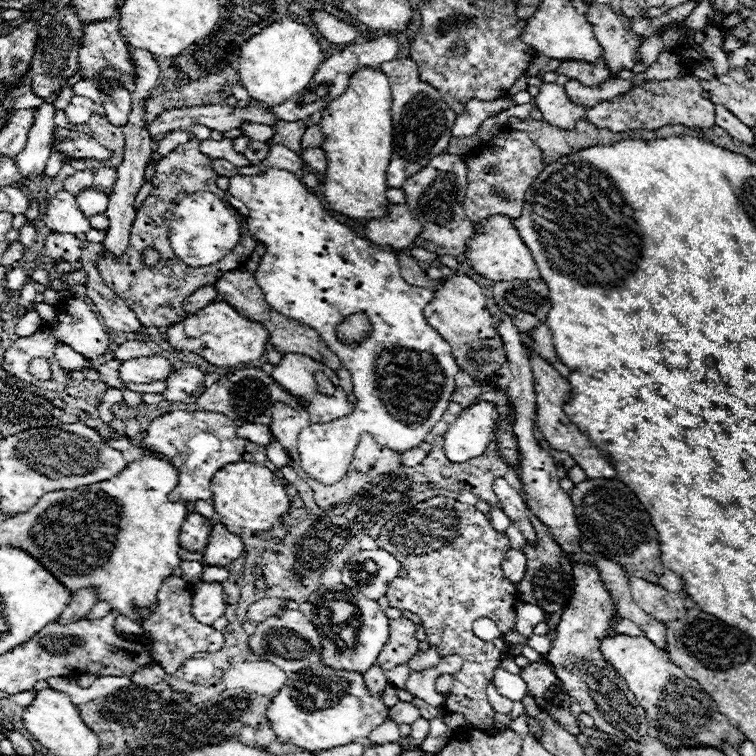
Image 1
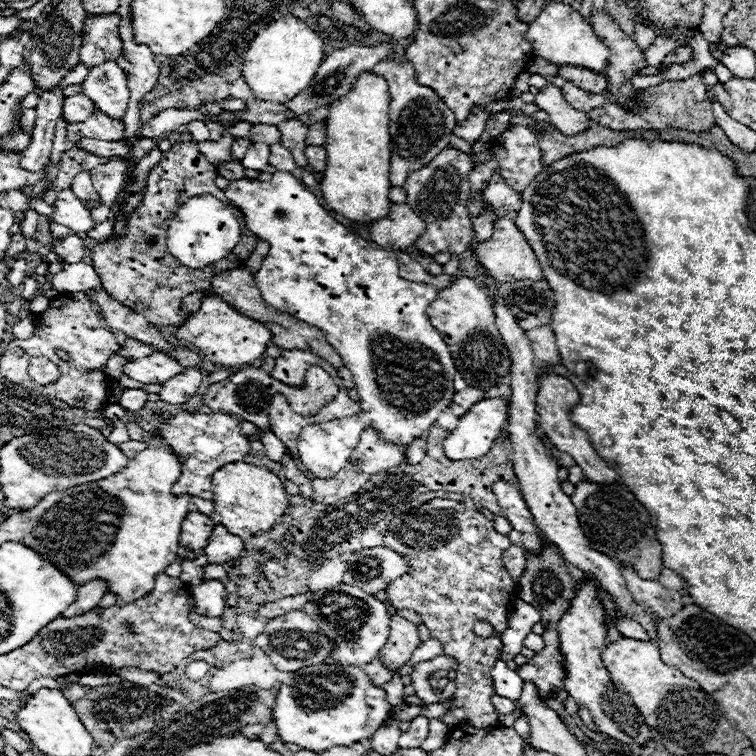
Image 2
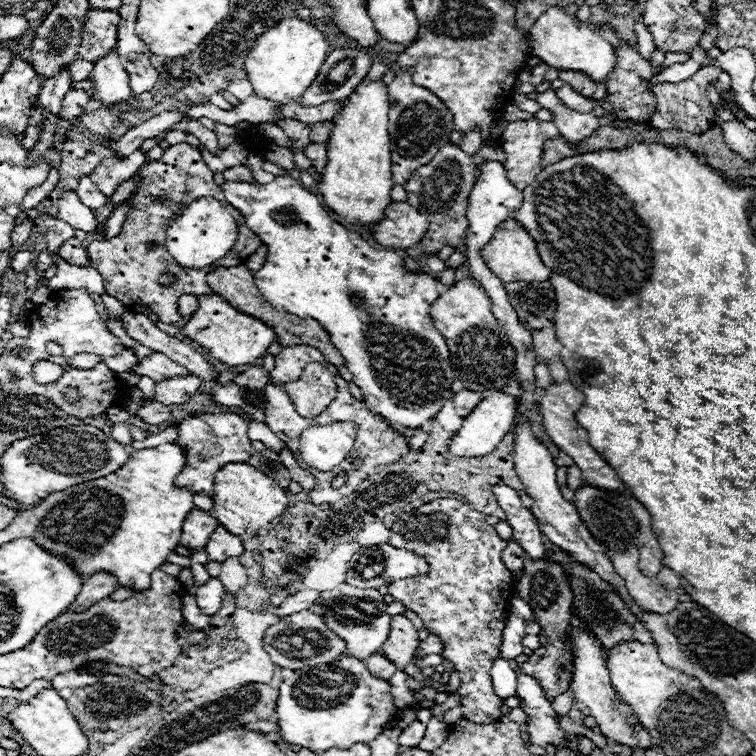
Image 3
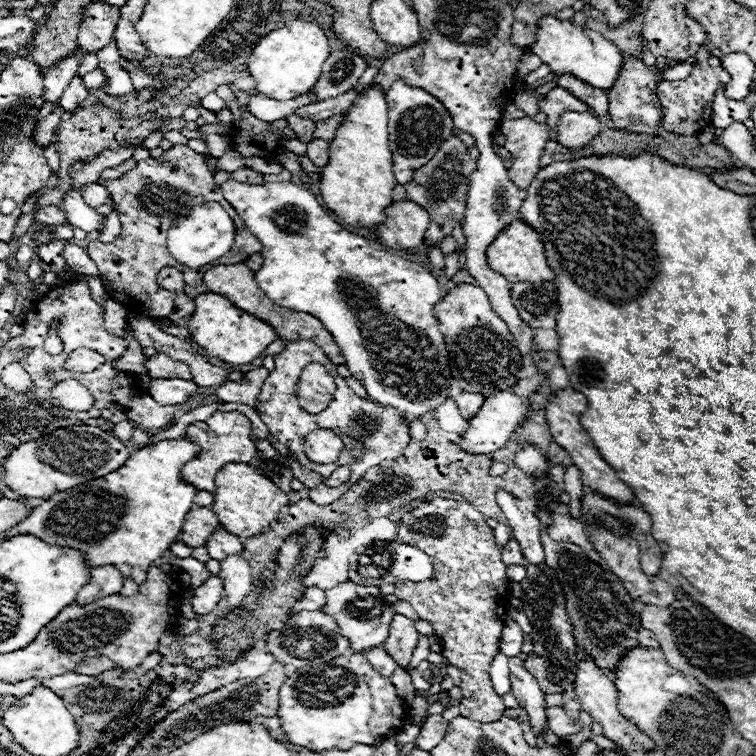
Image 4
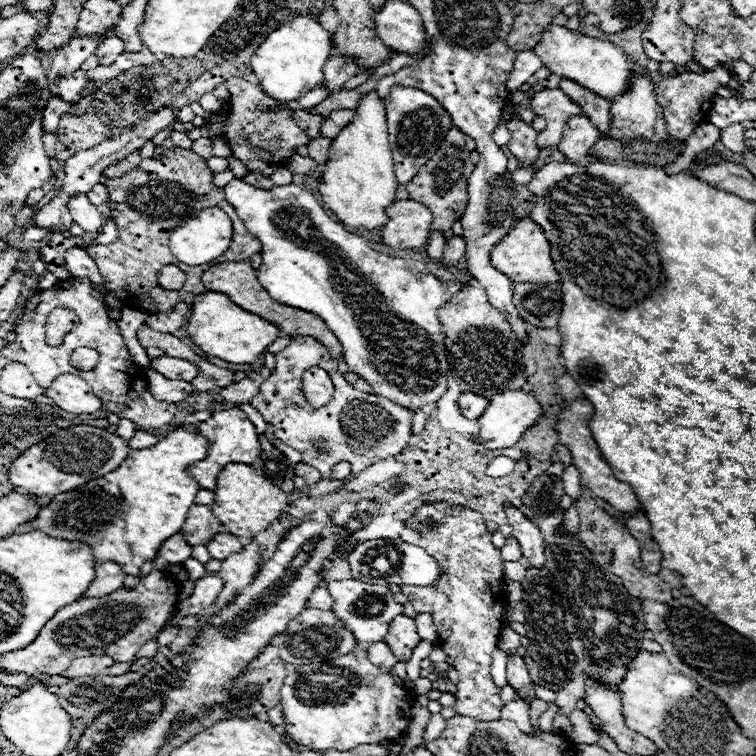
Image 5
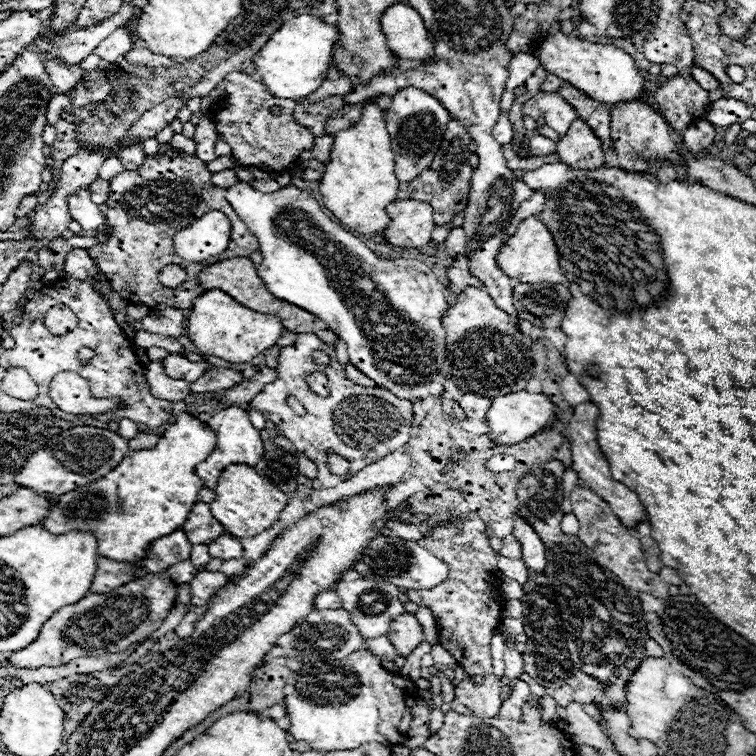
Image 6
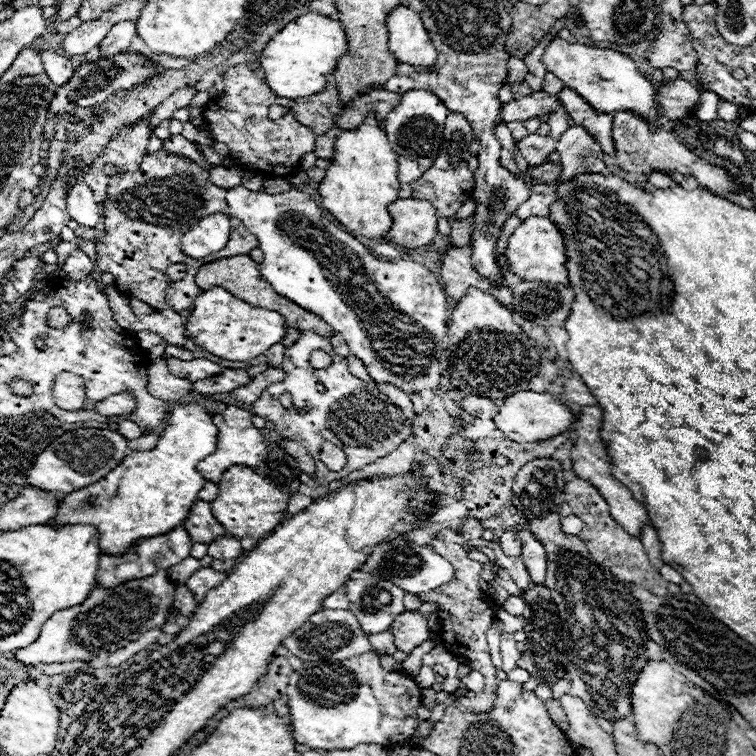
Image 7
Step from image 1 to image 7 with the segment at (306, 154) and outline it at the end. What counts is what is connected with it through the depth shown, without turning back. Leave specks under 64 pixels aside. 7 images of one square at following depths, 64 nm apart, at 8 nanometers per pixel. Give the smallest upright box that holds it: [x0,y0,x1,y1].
[314,128,340,158]

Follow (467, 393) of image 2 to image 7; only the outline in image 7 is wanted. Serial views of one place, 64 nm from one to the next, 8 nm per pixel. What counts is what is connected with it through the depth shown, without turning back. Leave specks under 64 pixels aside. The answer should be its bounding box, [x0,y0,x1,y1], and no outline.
[462,396,498,420]

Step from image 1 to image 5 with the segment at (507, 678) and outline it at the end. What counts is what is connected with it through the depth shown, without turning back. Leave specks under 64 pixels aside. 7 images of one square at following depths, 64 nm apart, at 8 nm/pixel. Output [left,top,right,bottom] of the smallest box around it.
[490,648,506,688]

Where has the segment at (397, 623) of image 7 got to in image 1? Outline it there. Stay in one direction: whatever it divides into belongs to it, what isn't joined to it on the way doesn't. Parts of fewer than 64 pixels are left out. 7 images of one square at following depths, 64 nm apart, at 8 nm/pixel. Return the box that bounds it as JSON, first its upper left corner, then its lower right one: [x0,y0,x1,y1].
[378,618,420,670]

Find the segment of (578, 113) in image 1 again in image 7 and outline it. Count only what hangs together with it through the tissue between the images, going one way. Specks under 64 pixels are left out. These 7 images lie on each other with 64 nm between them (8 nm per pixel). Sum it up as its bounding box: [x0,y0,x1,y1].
[556,126,606,182]

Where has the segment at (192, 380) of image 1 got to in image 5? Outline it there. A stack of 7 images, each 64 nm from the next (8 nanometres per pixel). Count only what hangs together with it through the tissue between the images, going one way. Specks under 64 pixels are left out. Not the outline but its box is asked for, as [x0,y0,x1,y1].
[146,368,194,404]

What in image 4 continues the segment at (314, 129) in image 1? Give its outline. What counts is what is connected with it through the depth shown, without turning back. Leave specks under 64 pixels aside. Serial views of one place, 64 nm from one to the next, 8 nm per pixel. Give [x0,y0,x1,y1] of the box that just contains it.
[316,114,346,140]

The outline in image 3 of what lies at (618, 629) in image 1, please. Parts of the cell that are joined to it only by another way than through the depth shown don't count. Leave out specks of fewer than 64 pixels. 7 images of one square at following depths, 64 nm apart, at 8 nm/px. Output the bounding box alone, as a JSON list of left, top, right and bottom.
[632,622,654,644]

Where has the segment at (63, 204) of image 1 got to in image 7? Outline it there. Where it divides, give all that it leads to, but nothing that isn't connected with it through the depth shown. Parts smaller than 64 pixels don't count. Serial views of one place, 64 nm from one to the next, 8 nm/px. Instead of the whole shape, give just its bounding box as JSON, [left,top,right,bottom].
[66,180,100,228]

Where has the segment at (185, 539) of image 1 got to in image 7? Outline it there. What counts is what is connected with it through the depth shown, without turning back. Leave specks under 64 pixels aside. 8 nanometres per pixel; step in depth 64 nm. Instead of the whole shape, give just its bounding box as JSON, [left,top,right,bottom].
[182,500,224,544]

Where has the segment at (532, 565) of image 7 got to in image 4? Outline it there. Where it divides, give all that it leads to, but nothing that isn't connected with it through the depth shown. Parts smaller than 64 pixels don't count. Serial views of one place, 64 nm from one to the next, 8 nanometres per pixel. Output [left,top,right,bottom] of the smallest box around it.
[496,490,544,566]

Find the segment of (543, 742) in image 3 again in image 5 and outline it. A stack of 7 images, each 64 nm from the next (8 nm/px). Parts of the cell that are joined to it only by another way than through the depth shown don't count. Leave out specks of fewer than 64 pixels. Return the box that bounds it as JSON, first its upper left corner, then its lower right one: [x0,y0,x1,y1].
[506,652,536,700]

